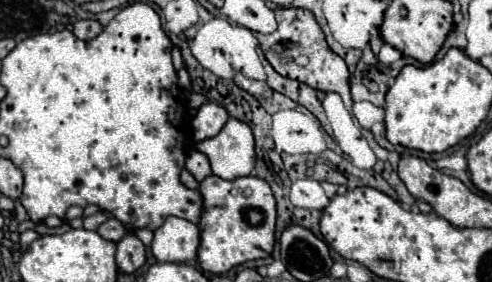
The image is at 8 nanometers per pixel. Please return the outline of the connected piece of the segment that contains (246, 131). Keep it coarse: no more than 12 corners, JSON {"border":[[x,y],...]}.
{"border":[[232,117],[196,143],[222,179],[246,177],[256,163],[252,129]]}

